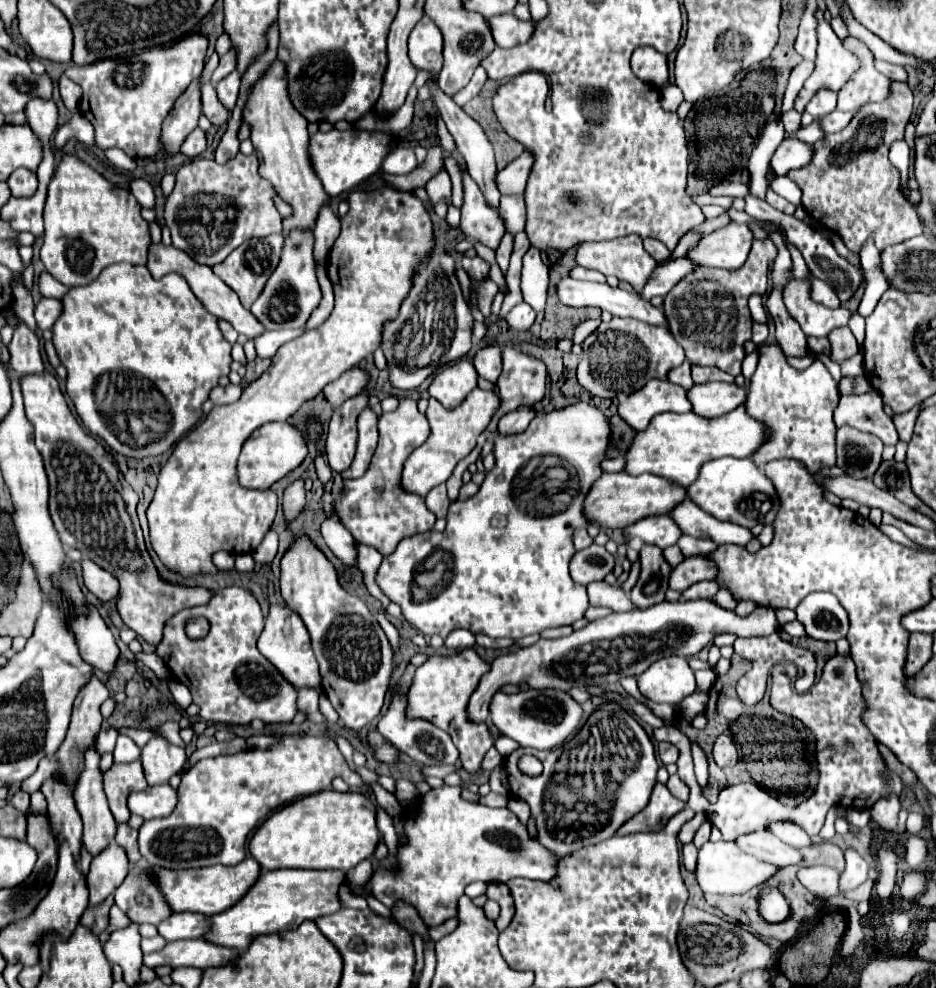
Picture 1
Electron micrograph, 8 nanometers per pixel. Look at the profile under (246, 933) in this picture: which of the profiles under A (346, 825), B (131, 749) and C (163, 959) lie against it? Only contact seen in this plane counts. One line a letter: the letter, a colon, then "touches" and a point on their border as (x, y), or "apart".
A: touches (305, 868)
B: apart
C: touches (220, 945)

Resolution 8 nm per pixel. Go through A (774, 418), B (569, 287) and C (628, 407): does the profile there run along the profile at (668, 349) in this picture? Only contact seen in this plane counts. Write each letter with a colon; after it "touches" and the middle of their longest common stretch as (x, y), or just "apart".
A: apart
B: touches (641, 321)
C: touches (644, 385)

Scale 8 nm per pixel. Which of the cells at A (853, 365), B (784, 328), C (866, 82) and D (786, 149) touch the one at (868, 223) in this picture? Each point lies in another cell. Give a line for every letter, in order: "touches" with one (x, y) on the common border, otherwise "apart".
A: apart
B: apart
C: touches (876, 101)
D: touches (806, 164)

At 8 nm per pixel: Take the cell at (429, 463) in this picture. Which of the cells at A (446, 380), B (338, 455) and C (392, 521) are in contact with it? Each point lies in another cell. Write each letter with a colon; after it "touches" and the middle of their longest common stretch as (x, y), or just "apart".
A: touches (453, 407)
B: apart
C: touches (409, 455)

